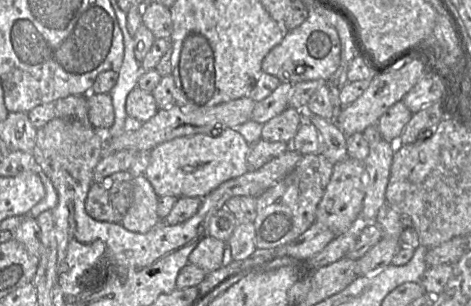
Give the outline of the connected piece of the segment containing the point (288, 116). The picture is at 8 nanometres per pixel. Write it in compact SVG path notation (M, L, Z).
M287 107L263 124L261 138L271 142L290 143L294 138L303 119L303 112L293 107Z

